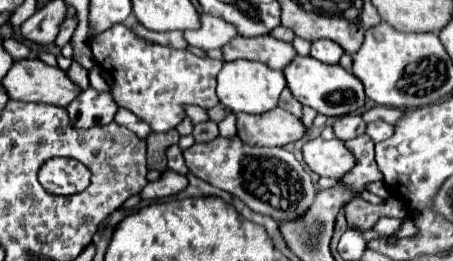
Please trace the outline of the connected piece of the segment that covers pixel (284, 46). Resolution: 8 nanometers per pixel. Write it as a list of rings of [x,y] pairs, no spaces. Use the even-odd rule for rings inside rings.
[[[271,34],[257,38],[237,36],[223,48],[225,60],[259,60],[273,70],[283,70],[295,56],[297,52],[289,42],[277,40]]]

